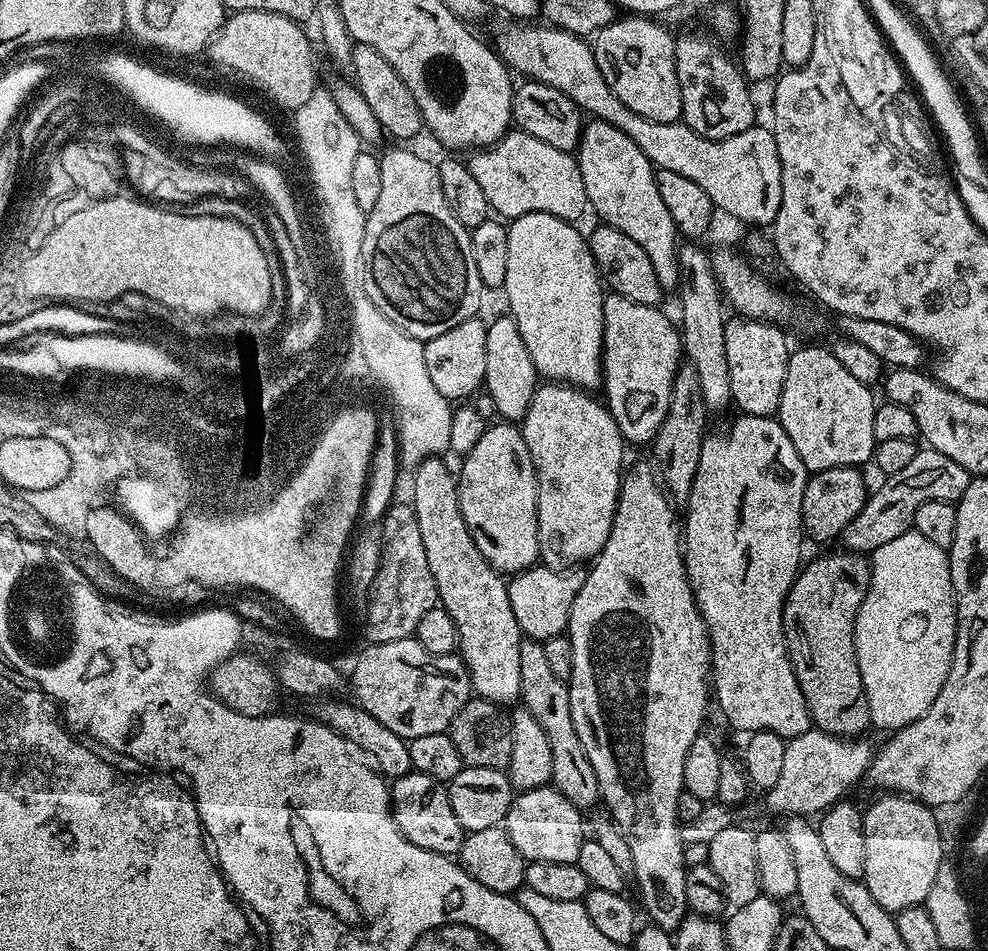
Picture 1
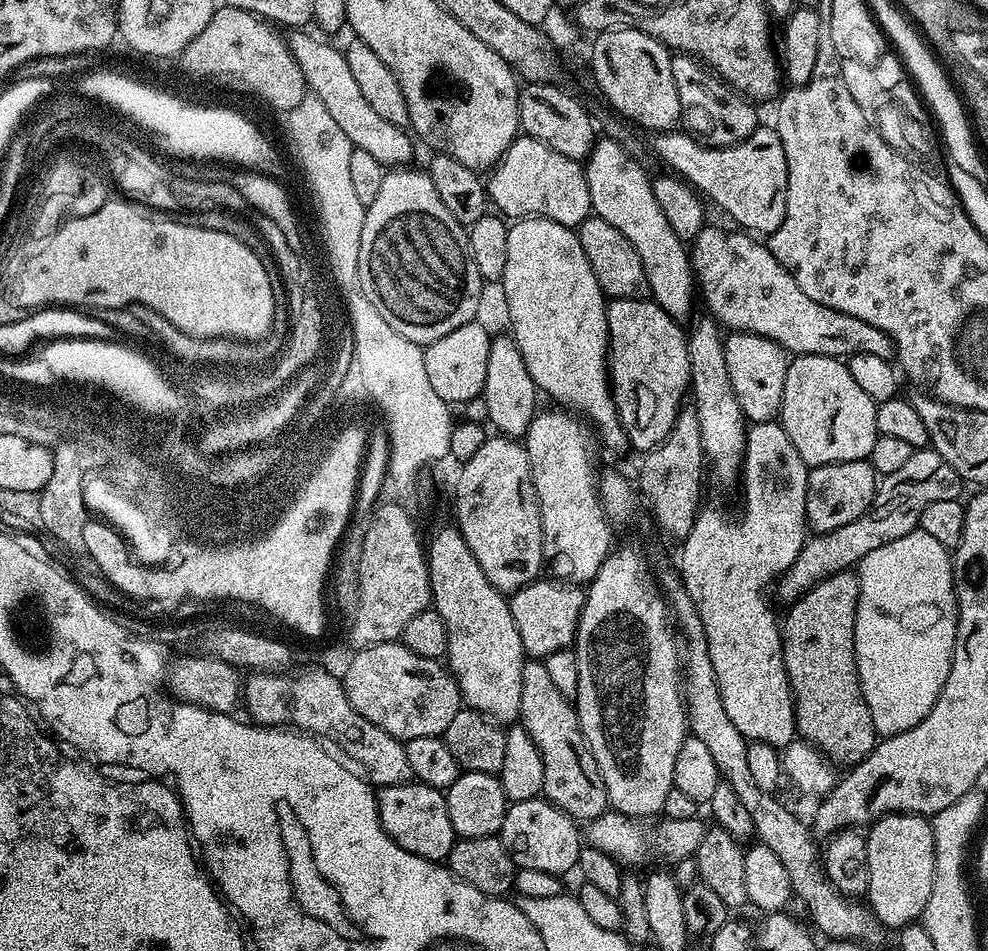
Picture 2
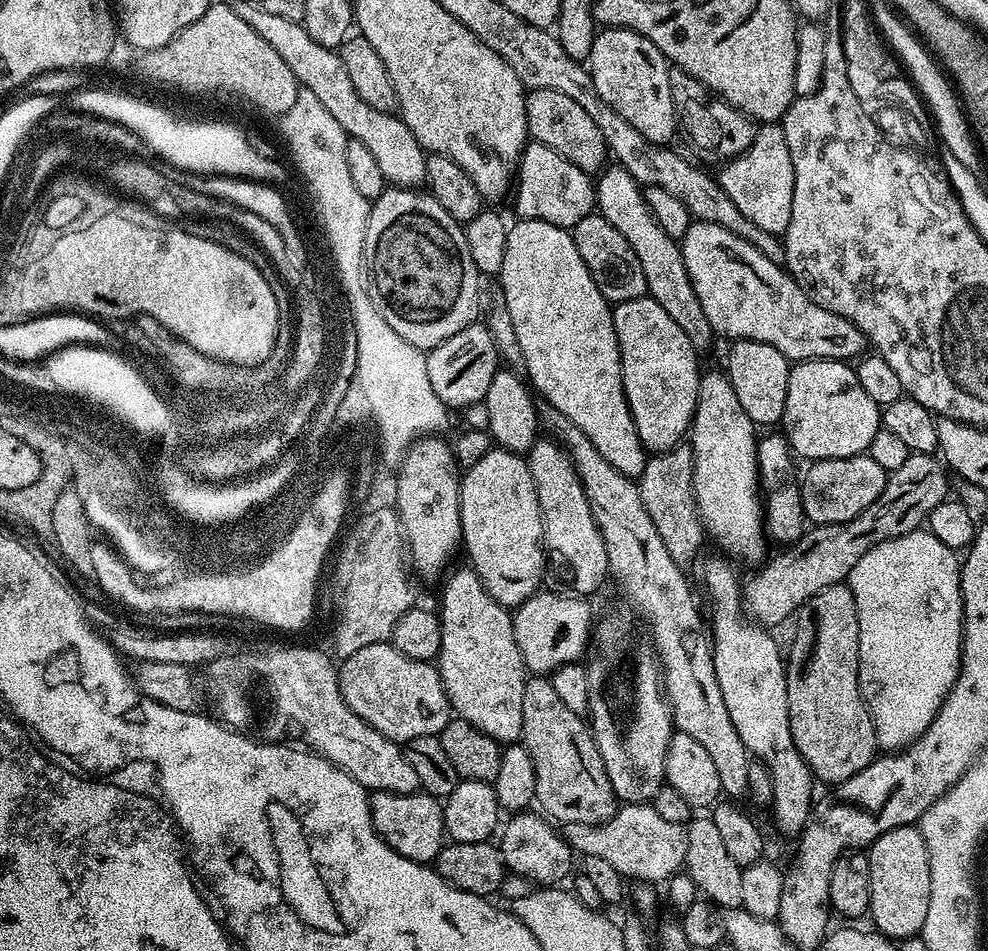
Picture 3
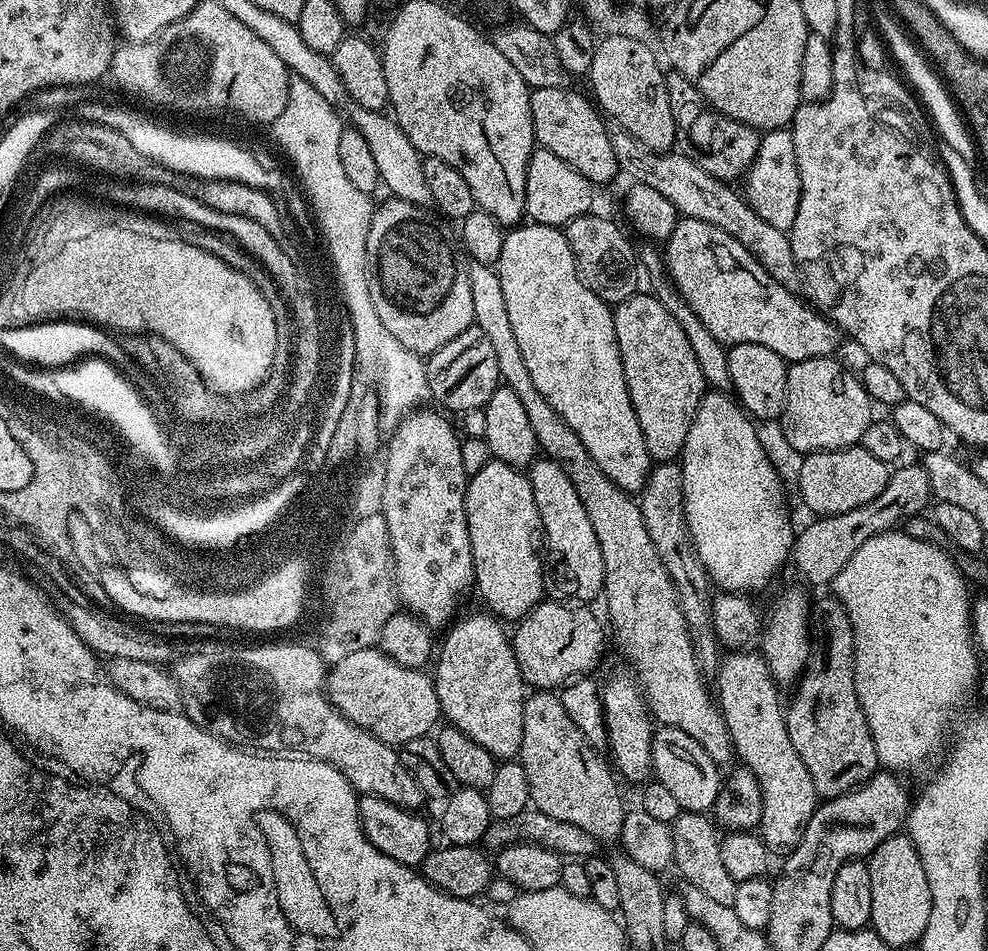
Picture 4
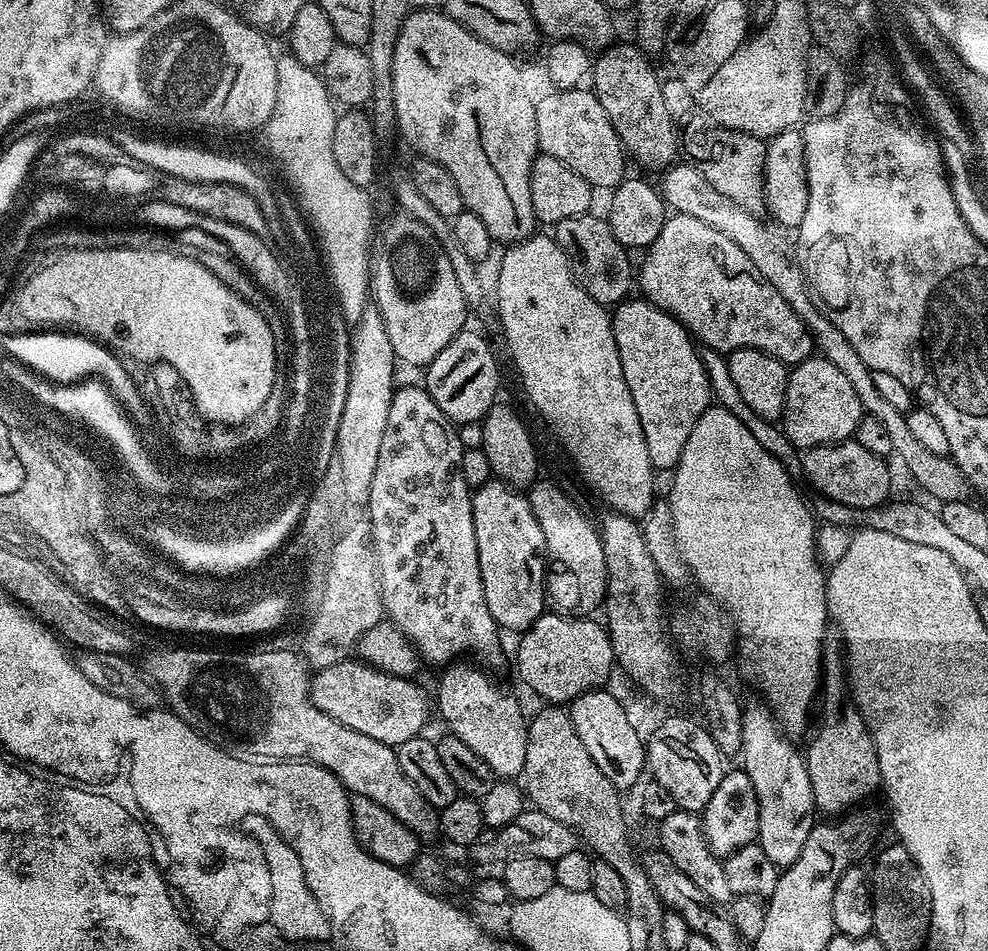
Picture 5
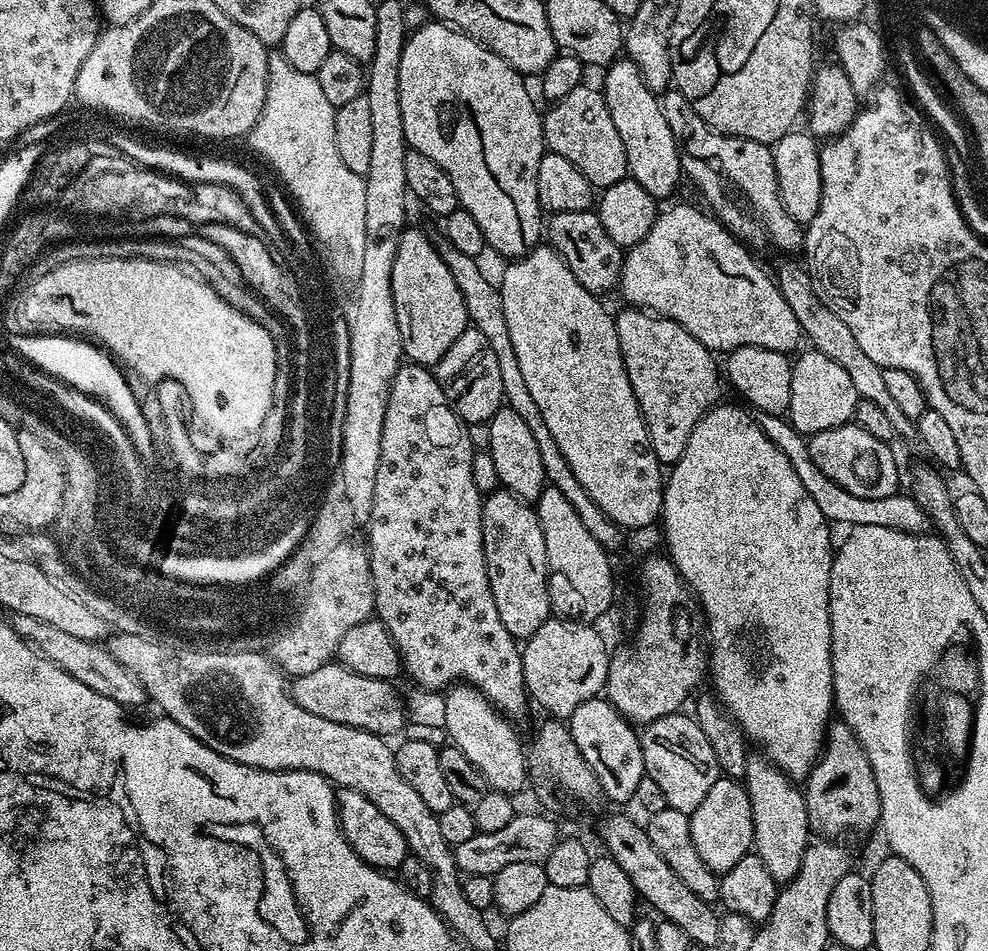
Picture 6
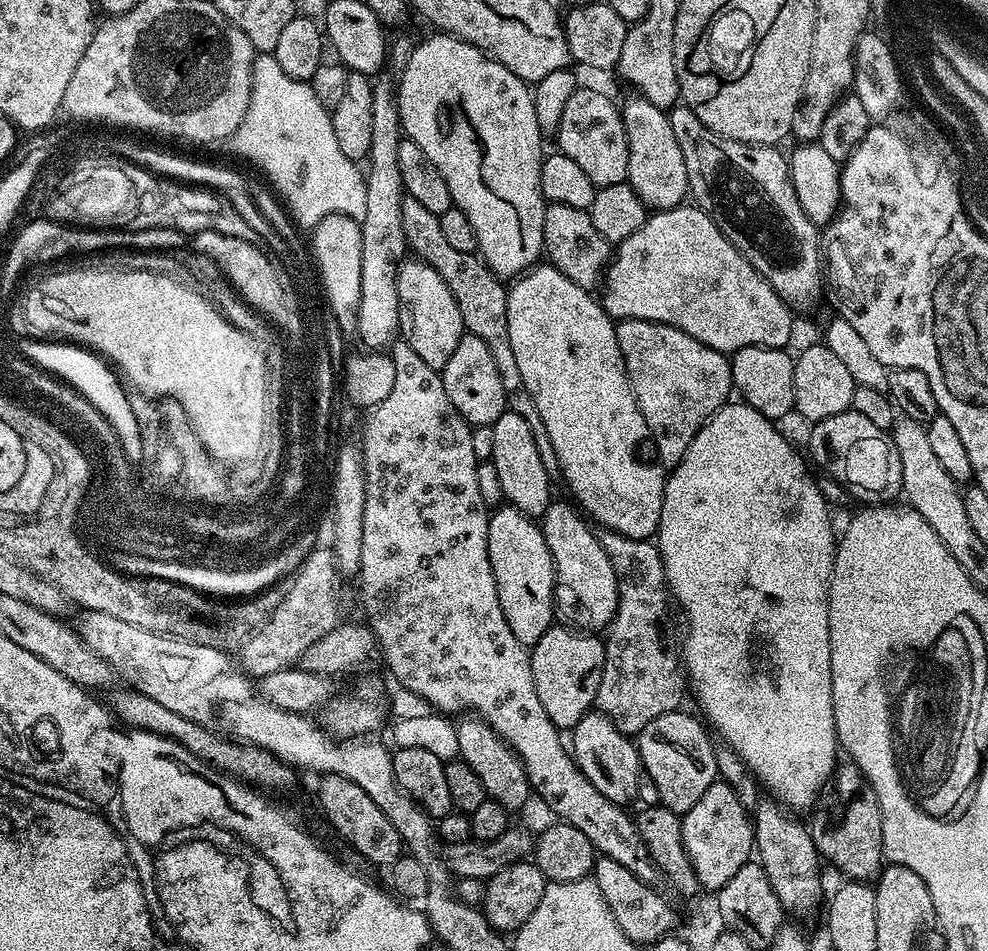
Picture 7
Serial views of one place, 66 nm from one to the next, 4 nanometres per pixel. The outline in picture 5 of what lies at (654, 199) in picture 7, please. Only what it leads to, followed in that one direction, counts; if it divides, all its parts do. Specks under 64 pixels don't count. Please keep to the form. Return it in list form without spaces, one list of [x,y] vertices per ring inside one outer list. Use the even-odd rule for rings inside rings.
[[[613,43],[595,57],[590,73],[591,87],[606,114],[610,114],[610,122],[614,122],[625,153],[648,168],[663,170],[677,159],[678,129],[662,103],[661,77],[656,77],[648,61],[651,59],[635,43],[620,43]]]

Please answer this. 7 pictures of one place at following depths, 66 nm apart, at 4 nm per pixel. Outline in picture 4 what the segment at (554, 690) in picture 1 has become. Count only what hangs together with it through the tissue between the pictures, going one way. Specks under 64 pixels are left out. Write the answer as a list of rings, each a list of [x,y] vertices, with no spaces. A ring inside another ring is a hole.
[[[536,690],[525,699],[518,763],[526,770],[526,782],[530,782],[531,807],[542,814],[550,814],[550,818],[558,818],[558,822],[570,822],[573,826],[579,826],[597,842],[616,842],[620,839],[626,807],[624,808],[624,800],[620,797],[620,788],[616,785],[617,773],[610,767],[609,761],[605,757],[604,761],[600,755],[596,747],[584,737],[582,730],[574,726],[555,691]]]

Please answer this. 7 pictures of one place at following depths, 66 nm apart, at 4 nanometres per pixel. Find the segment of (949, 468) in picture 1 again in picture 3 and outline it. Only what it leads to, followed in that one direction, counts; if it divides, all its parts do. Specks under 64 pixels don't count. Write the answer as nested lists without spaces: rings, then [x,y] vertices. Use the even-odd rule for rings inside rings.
[[[909,455],[908,460],[902,462],[902,466],[898,470],[890,473],[882,494],[878,494],[878,498],[874,502],[870,502],[870,506],[866,506],[866,510],[862,510],[862,514],[858,514],[858,518],[850,518],[850,522],[841,524],[818,524],[809,527],[803,536],[781,551],[784,552],[781,556],[774,557],[772,561],[769,559],[759,569],[761,572],[757,576],[743,581],[742,608],[747,619],[769,630],[775,629],[775,624],[780,624],[783,620],[791,621],[801,606],[810,598],[814,598],[814,594],[826,590],[826,586],[845,583],[850,570],[854,570],[854,562],[858,562],[858,558],[862,558],[862,554],[866,554],[866,550],[887,540],[898,538],[902,534],[917,531],[927,521],[930,510],[934,510],[934,506],[938,506],[938,502],[949,499],[947,475],[949,476],[949,473],[946,471],[945,465],[935,455]]]

